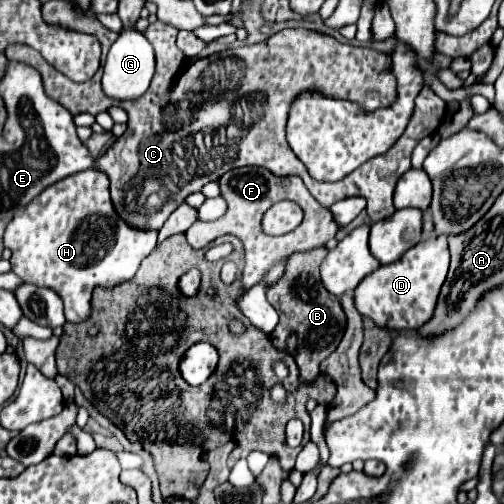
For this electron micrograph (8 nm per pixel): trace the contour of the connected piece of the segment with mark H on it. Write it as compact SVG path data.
M96 168L76 172L60 182L48 186L40 196L34 198L20 214L16 214L4 232L4 248L12 250L12 272L24 282L36 282L38 286L48 286L56 290L64 300L64 314L68 322L82 322L88 318L92 290L96 286L112 288L120 282L132 278L140 262L154 250L158 232L140 230L130 226L118 216L112 206L108 176Z

